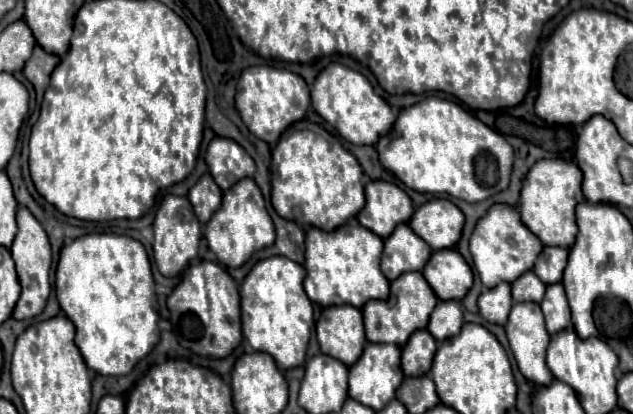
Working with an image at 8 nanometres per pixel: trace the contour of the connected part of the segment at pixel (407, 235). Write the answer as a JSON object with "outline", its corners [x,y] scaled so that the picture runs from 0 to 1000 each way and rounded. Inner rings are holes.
{"outline":[[[630,541],[621,565],[608,575],[607,594],[602,652],[615,676],[624,676],[643,652],[668,652],[684,609],[643,541]]]}

